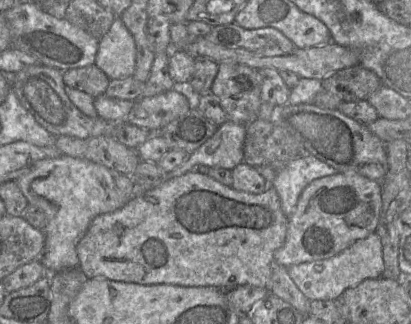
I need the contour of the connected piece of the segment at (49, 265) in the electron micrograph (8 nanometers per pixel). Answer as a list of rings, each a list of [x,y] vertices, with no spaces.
[[[65,154],[36,162],[32,169],[16,182],[29,204],[41,208],[47,216],[47,224],[43,230],[45,244],[40,257],[46,274],[78,267],[79,258],[76,246],[86,234],[92,220],[100,214],[113,212],[123,207],[131,199],[116,186],[112,170],[104,165]]]

